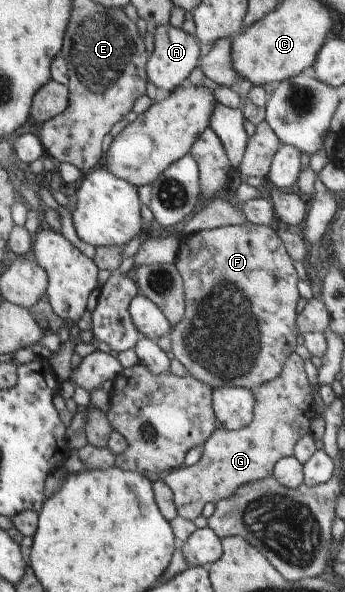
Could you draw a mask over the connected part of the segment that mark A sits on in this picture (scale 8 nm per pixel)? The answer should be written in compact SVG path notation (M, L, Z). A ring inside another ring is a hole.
M161 25L155 29L155 40L152 44L152 54L148 63L148 78L166 94L172 93L187 84L189 75L200 67L203 59L202 45L196 35L189 35L185 29L173 25Z

